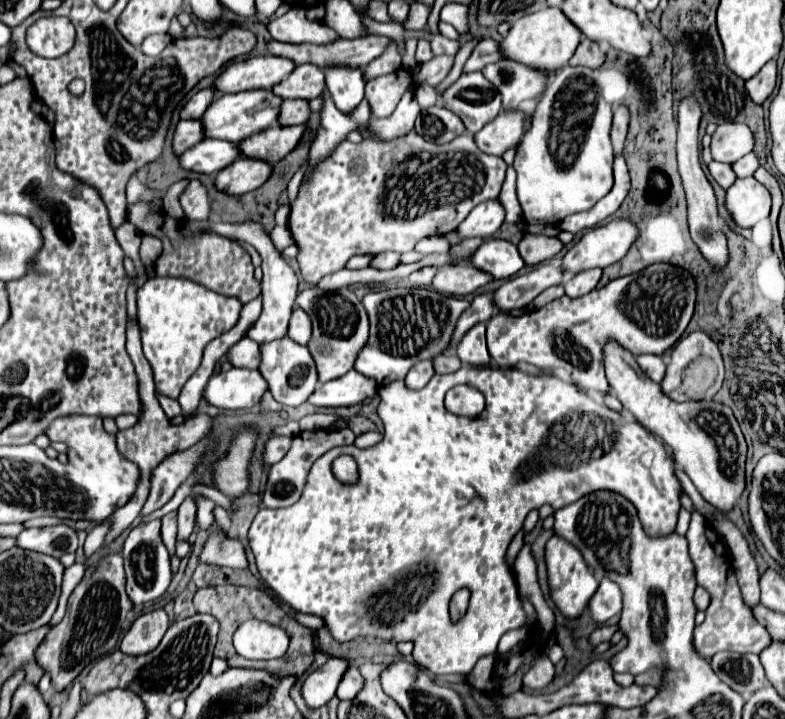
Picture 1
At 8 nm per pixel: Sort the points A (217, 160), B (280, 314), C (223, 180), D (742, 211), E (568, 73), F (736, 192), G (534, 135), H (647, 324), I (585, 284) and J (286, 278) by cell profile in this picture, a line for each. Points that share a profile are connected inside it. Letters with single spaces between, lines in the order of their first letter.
A
B J
C
D F
E G
H
I

